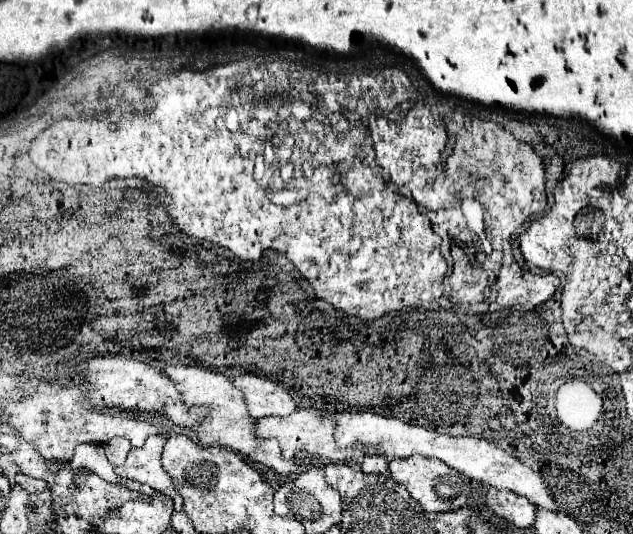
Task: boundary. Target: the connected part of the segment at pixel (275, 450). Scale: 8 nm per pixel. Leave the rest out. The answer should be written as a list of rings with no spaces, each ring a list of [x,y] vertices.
[[[170,365],[170,367],[164,367],[162,371],[168,373],[168,377],[172,377],[176,387],[182,391],[186,405],[210,405],[212,407],[206,421],[200,427],[192,427],[198,441],[204,447],[228,447],[232,451],[246,455],[252,461],[272,467],[280,475],[288,475],[288,473],[296,471],[296,467],[300,465],[302,459],[300,457],[286,459],[282,455],[282,449],[276,439],[260,439],[256,435],[256,419],[252,419],[248,415],[244,393],[226,375],[208,371],[204,367],[186,367],[186,365]]]

